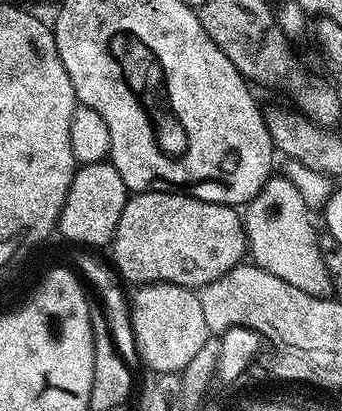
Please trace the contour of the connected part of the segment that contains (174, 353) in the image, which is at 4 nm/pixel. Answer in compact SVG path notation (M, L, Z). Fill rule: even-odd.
M146 284L131 293L132 325L134 338L138 342L140 359L143 367L153 368L153 373L175 372L180 374L198 351L208 348L210 333L206 326L206 314L202 310L199 295L193 289L174 286L173 284Z

